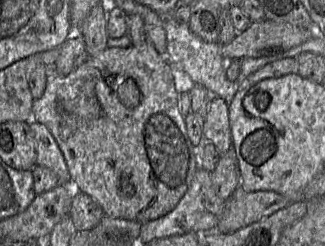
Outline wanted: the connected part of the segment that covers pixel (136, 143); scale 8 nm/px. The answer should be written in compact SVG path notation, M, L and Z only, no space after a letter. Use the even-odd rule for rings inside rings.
M148 41L141 46L130 45L126 48L107 47L95 56L88 57L78 68L67 75L60 75L54 65L46 66L46 88L41 98L34 100L31 121L45 125L56 140L63 153L69 173L70 186L74 191L86 193L94 198L102 207L105 216L117 219L138 221L142 224L158 219L172 211L187 192L200 165L200 147L195 147L190 141L185 124L185 118L179 110L179 93L176 89L176 71L174 66L154 48ZM125 79L133 79L141 93L141 101L134 108L125 107L118 98L118 87Z

